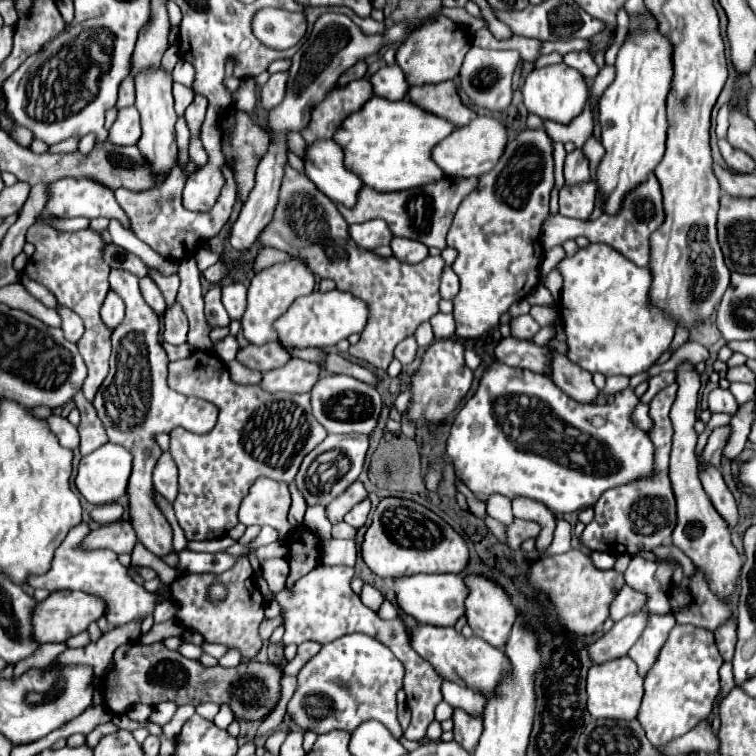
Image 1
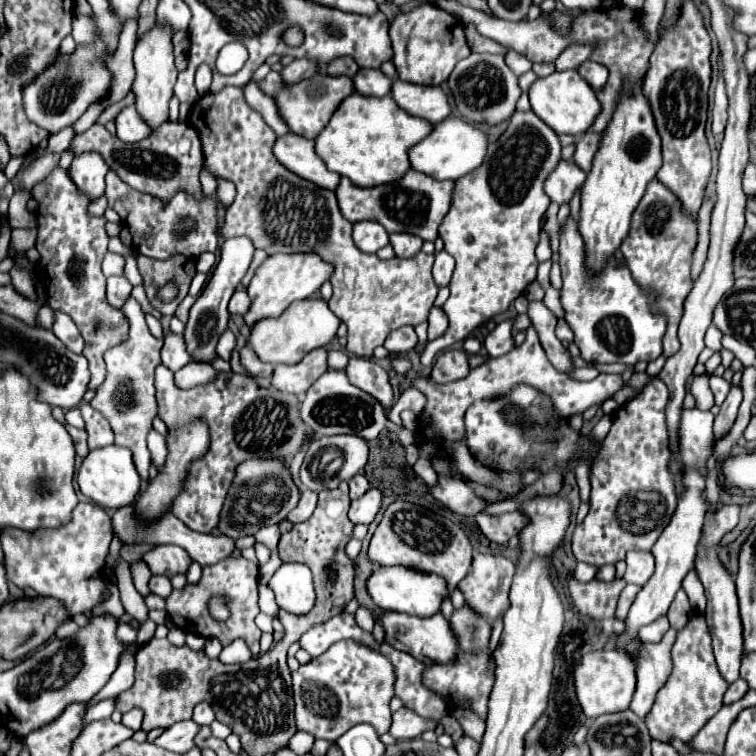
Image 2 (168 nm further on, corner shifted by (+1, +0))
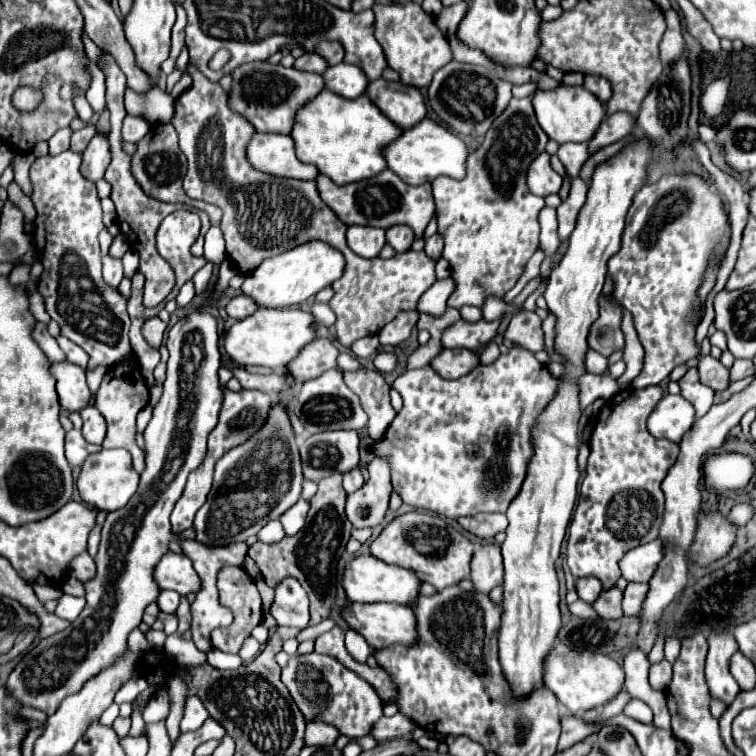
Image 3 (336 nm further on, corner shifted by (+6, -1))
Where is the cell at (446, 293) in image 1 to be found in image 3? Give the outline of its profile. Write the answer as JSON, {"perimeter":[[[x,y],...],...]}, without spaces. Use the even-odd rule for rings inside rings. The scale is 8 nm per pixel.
{"perimeter":[[[435,233],[433,237],[425,239],[425,253],[433,259],[441,257],[441,249],[443,249],[443,237],[439,233]]]}

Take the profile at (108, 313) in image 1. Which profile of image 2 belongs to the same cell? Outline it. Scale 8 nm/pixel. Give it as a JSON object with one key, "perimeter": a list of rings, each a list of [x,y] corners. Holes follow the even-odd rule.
{"perimeter":[[[124,276],[108,278],[106,298],[108,298],[108,304],[112,308],[120,308],[126,302],[126,298],[130,296],[130,292],[132,292],[132,286],[130,286],[130,282]]]}

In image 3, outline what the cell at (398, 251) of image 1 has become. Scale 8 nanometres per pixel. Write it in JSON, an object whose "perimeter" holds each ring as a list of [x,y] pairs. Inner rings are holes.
{"perimeter":[[[393,225],[393,227],[387,229],[387,243],[397,253],[403,253],[403,251],[411,249],[413,239],[415,239],[415,235],[413,235],[413,229],[409,225]]]}

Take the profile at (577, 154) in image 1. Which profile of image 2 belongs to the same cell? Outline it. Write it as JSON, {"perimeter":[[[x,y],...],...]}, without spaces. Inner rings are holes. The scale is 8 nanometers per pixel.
{"perimeter":[[[582,134],[578,144],[576,144],[576,152],[574,152],[574,164],[578,168],[582,168],[584,172],[590,172],[590,160],[594,158],[594,148],[598,148],[598,136],[600,134]]]}

